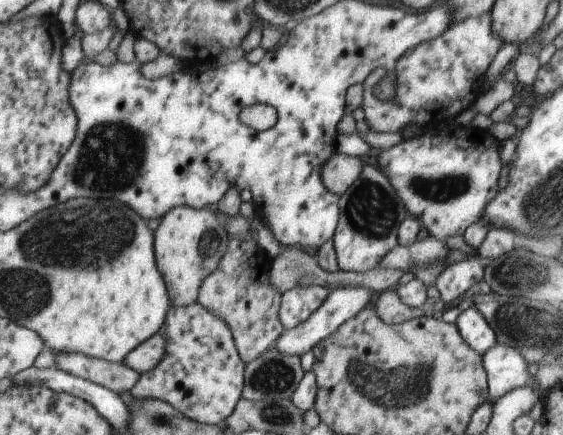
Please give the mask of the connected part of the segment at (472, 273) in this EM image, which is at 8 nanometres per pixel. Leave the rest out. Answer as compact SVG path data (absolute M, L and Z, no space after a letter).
M476 257L446 267L435 284L441 296L439 307L448 308L455 304L461 295L483 280L484 273L484 265Z

